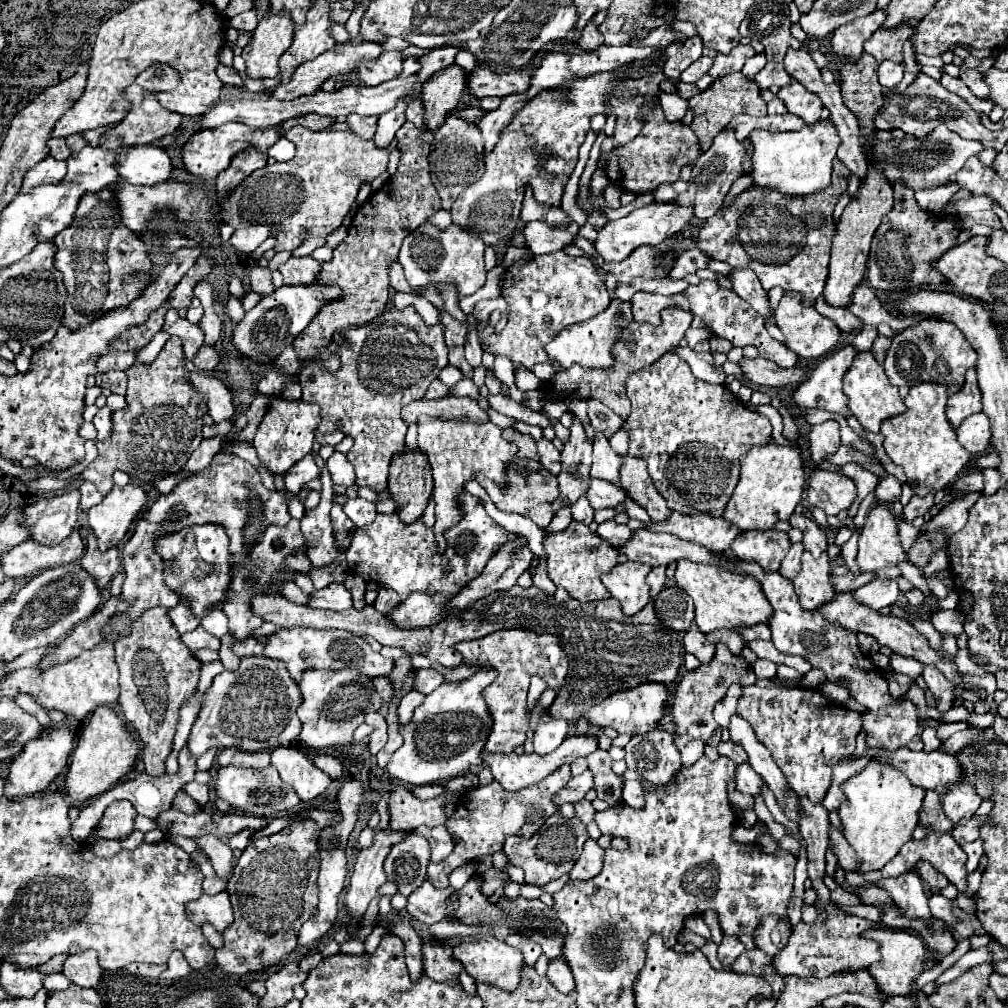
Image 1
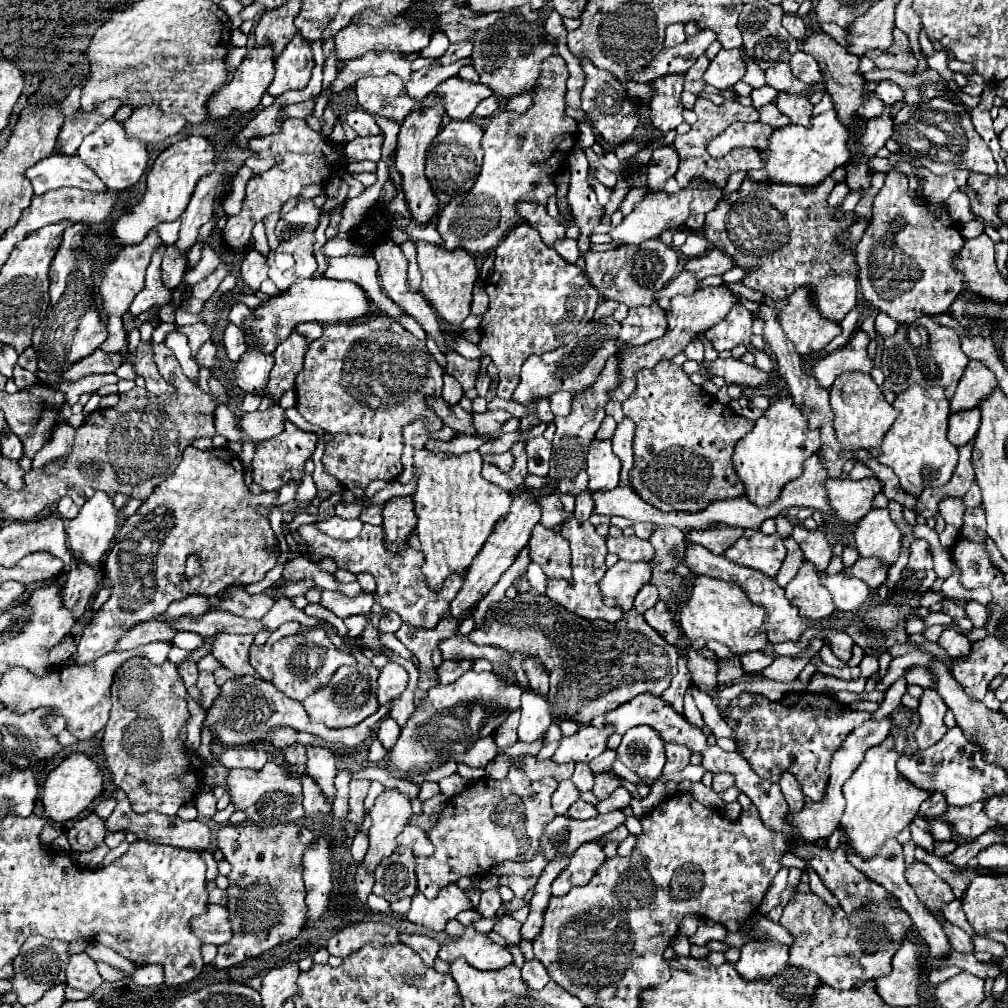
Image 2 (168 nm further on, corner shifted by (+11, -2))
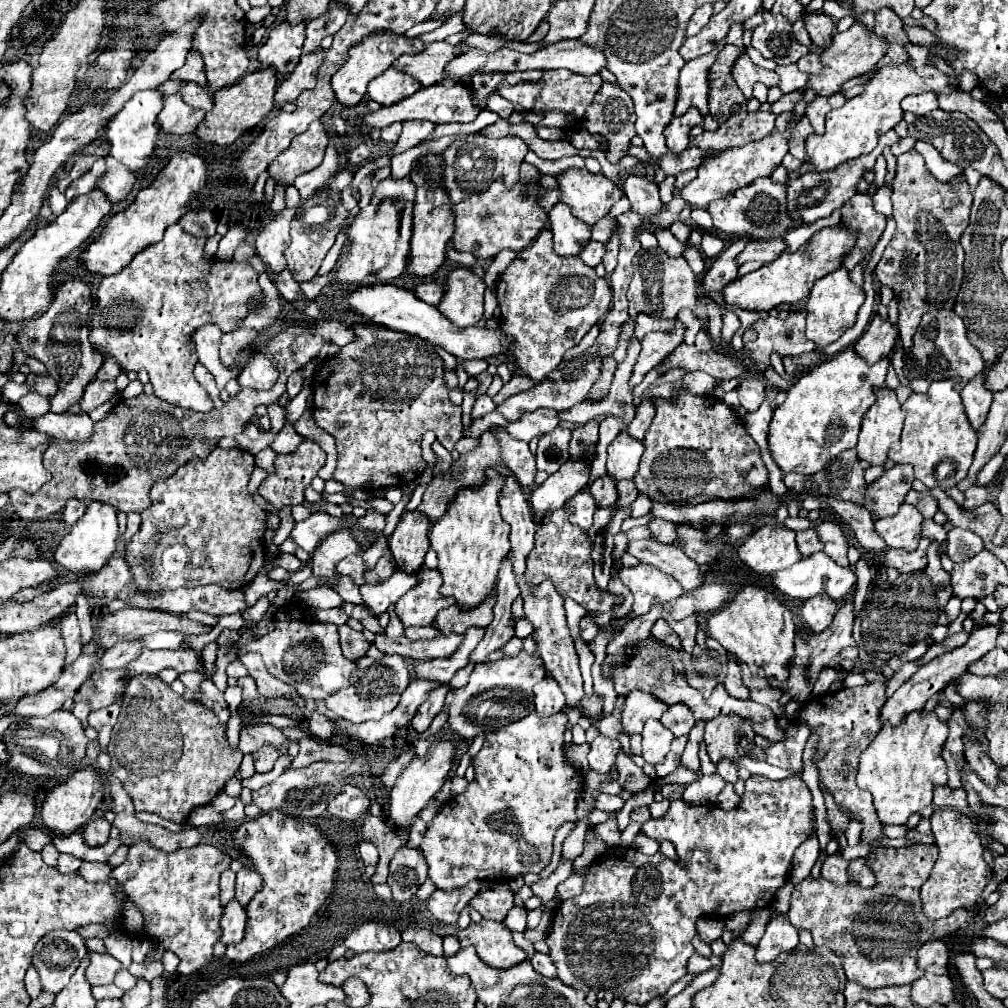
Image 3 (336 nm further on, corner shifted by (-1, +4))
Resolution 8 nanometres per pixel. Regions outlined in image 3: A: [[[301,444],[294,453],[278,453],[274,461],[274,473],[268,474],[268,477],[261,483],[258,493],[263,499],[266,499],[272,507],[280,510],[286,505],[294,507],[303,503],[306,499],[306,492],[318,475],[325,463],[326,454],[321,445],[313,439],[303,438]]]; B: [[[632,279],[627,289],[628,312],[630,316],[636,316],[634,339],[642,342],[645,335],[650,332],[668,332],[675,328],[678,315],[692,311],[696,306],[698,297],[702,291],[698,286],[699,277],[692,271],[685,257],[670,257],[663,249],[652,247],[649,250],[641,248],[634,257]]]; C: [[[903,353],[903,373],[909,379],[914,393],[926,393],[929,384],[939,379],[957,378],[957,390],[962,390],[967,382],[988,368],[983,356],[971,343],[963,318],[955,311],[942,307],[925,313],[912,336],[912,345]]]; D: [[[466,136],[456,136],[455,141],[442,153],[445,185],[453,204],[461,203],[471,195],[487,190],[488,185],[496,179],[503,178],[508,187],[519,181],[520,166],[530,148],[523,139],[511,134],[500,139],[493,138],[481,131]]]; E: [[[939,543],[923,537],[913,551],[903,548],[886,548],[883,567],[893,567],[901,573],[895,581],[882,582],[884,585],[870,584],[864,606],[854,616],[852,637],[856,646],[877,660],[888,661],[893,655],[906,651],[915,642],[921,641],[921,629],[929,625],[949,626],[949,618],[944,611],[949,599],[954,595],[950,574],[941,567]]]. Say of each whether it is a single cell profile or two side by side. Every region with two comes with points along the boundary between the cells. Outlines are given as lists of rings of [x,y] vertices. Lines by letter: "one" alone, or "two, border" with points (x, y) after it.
A: one
B: two, border (636, 316), (641, 311), (664, 318), (676, 317)
C: one
D: one
E: two, border (932, 540), (925, 551), (927, 562), (923, 568), (901, 574)

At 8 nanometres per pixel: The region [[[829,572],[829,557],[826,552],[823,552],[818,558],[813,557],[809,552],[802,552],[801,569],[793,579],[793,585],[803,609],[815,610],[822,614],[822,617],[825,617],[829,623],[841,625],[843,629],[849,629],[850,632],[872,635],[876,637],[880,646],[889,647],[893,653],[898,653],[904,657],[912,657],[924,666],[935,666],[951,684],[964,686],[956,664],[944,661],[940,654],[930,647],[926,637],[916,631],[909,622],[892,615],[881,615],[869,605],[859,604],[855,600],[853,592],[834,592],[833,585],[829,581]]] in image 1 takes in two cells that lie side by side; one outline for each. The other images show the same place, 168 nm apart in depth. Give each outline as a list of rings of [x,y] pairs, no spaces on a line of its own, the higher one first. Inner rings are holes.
[[[802,552],[801,569],[793,579],[793,585],[803,609],[812,611],[833,601],[835,592],[829,581],[829,572],[829,557],[826,552],[818,558],[809,552]]]
[[[835,592],[833,601],[829,601],[829,604],[822,604],[821,608],[817,608],[815,611],[822,614],[822,617],[825,617],[826,621],[829,621],[831,624],[841,625],[843,629],[849,629],[850,632],[856,634],[862,632],[876,637],[880,646],[889,647],[889,649],[892,649],[893,653],[898,653],[904,657],[912,657],[920,661],[924,666],[935,666],[951,684],[964,686],[956,664],[944,661],[944,659],[940,657],[940,654],[930,647],[928,640],[922,633],[916,631],[916,629],[904,619],[892,615],[881,615],[869,605],[859,604],[859,602],[855,600],[853,592]]]

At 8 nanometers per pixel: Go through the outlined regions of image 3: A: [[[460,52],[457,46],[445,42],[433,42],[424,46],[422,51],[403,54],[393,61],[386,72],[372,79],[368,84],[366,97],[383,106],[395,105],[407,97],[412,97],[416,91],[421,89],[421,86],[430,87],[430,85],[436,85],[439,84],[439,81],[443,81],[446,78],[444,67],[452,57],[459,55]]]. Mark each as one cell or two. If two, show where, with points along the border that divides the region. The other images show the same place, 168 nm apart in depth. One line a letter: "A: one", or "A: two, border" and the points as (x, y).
A: two, border (390, 67), (409, 74), (421, 85)

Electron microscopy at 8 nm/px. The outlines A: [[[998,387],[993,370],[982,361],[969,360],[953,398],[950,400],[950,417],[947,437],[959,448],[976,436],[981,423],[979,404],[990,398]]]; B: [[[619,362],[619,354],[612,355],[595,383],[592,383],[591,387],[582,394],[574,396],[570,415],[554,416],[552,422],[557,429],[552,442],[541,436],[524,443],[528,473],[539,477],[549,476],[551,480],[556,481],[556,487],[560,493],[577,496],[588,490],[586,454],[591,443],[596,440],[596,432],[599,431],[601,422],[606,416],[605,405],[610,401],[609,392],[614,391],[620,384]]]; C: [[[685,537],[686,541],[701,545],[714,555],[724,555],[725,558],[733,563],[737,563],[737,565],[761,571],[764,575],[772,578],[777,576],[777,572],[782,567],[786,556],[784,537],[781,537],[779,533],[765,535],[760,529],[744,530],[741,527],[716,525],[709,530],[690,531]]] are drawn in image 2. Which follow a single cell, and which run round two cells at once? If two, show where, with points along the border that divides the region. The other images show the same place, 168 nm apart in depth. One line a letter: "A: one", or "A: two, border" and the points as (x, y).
A: two, border (977, 408), (975, 406), (950, 412)
B: two, border (552, 442), (550, 459), (548, 475)
C: two, border (744, 530), (734, 542), (724, 554)

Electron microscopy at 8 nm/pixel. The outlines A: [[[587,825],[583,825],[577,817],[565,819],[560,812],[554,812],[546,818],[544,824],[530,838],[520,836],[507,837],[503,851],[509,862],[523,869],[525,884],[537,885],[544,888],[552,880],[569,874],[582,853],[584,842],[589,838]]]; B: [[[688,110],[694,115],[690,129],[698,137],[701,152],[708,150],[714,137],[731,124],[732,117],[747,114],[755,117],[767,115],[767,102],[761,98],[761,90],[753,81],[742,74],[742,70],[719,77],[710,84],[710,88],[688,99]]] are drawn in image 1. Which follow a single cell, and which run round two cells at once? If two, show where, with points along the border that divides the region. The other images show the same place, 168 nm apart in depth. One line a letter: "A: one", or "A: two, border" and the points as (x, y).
A: one
B: one

